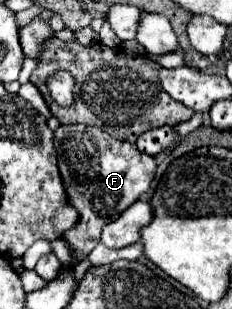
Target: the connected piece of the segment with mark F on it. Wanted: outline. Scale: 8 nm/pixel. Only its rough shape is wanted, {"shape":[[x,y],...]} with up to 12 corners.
{"shape":[[61,124],[55,152],[75,262],[149,190],[157,164],[101,128]]}

